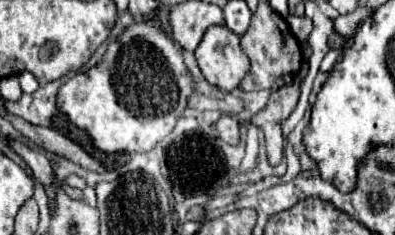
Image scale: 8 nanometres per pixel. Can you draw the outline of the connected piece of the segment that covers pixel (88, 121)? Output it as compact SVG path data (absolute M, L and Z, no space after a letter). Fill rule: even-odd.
M137 22L135 26L125 28L123 34L119 34L117 40L109 44L97 66L69 78L59 88L55 106L67 114L67 118L77 128L87 132L101 152L149 152L175 128L177 118L185 110L187 98L191 94L191 72L187 70L183 56L179 58L179 52L175 52L177 48L169 36L159 30L157 22ZM161 50L173 50L173 60L167 60ZM175 58L179 58L181 64L175 64Z

